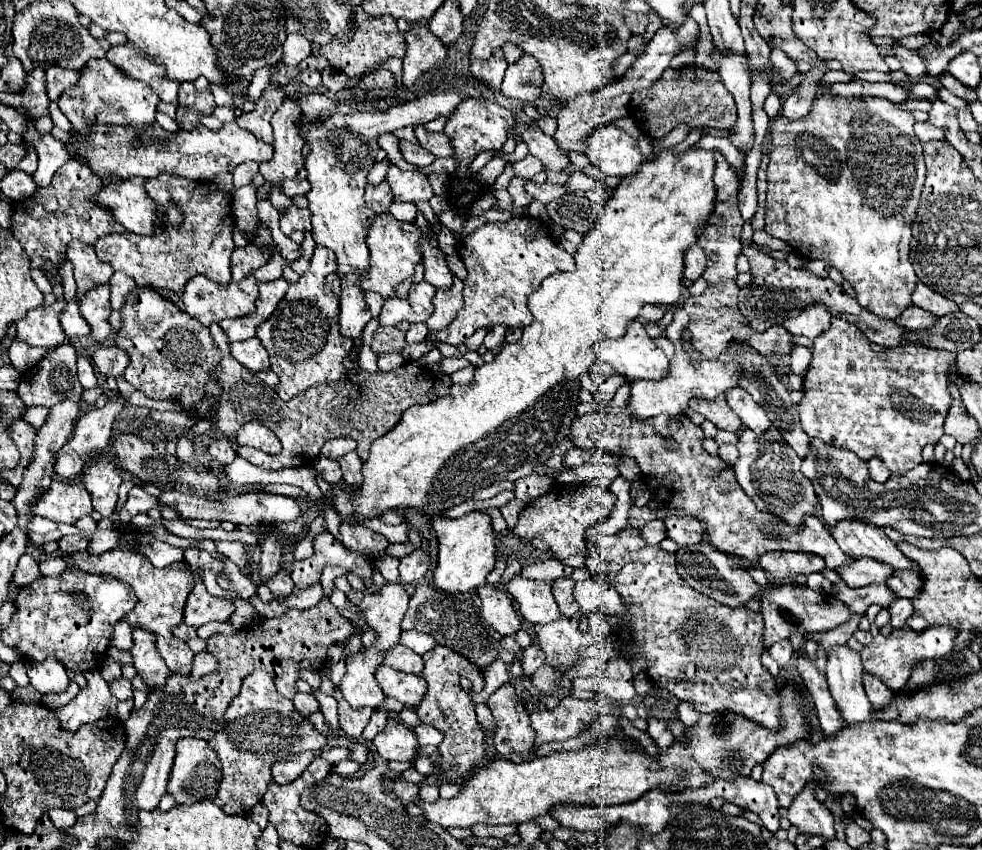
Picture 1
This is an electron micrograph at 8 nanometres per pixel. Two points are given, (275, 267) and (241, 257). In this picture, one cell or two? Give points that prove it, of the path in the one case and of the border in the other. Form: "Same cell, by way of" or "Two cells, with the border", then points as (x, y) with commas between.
Two cells, with the border (252, 274), (252, 271), (254, 269), (262, 267), (262, 265), (266, 265), (268, 259)

